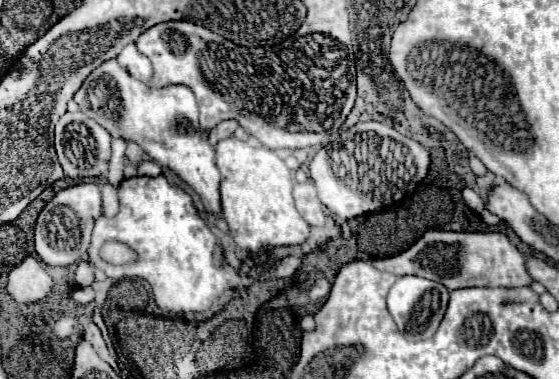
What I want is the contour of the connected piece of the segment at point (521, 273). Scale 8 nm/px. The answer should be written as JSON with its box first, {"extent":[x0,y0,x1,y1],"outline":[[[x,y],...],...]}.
{"extent":[373,229,533,291],"outline":[[[431,229],[407,251],[375,259],[373,265],[393,275],[419,275],[433,279],[451,291],[459,287],[523,287],[533,281],[525,269],[523,253],[511,245],[503,233],[453,233]]]}

